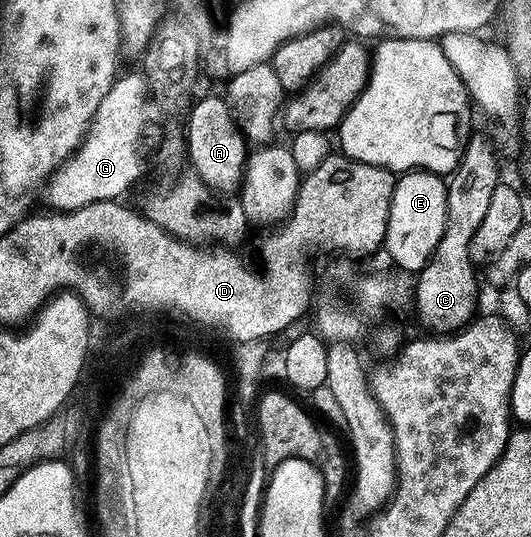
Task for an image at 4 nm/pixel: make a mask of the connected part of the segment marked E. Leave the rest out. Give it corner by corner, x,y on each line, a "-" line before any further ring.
415,170
397,177
390,213
384,222
384,252
386,248
396,267
417,274
430,260
444,234
448,210
446,186
447,181
437,172

